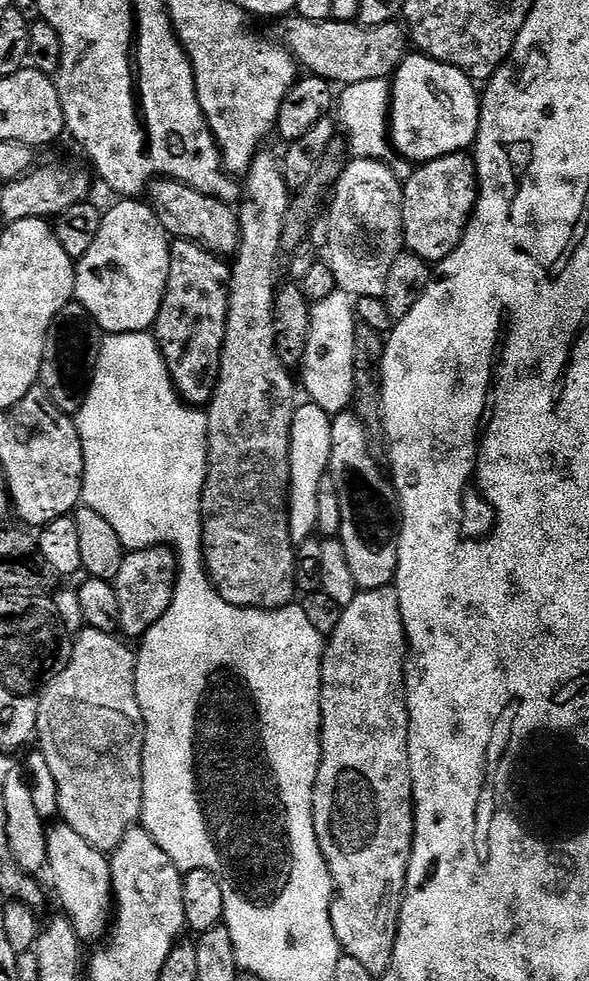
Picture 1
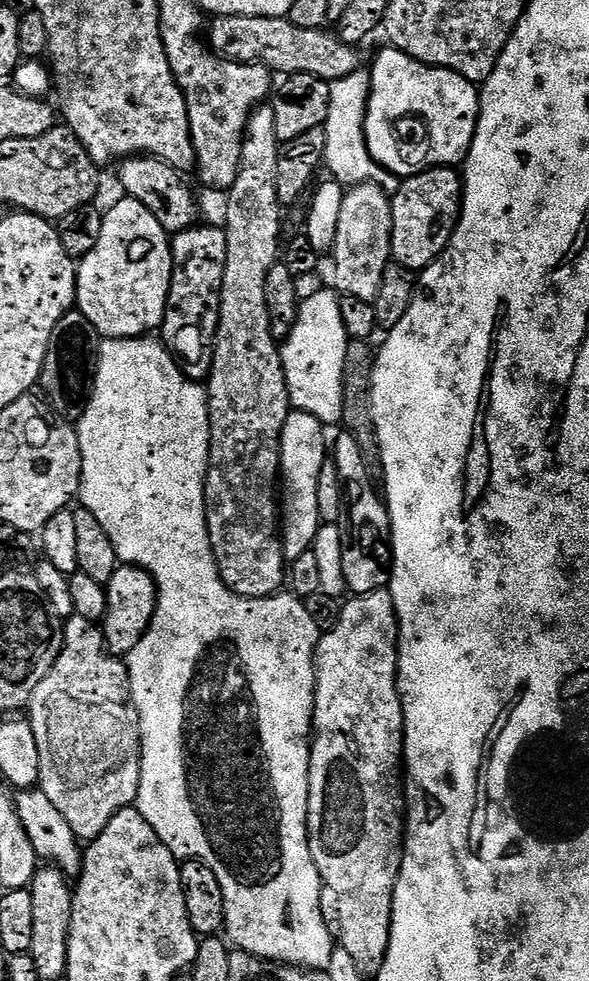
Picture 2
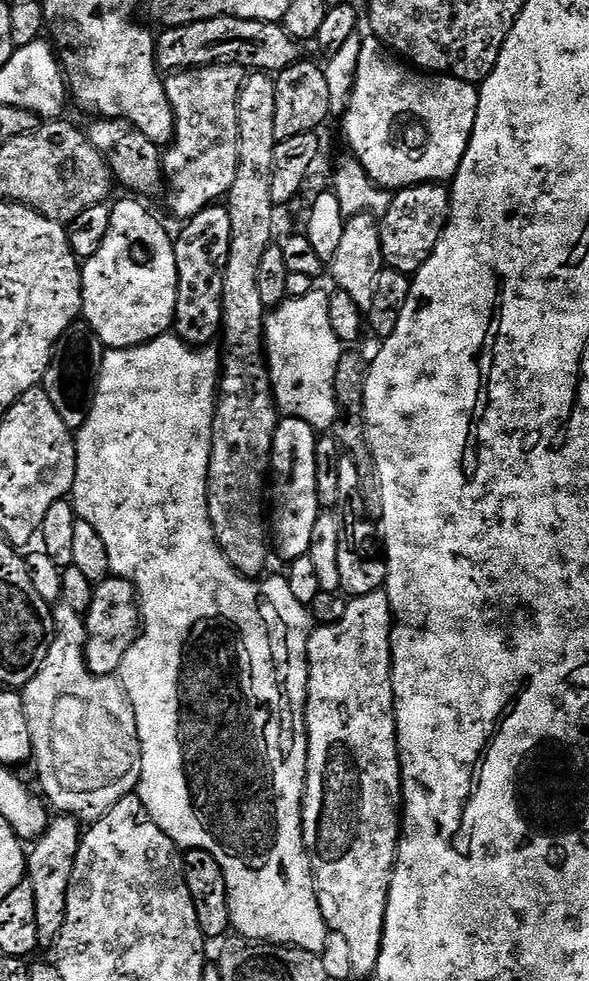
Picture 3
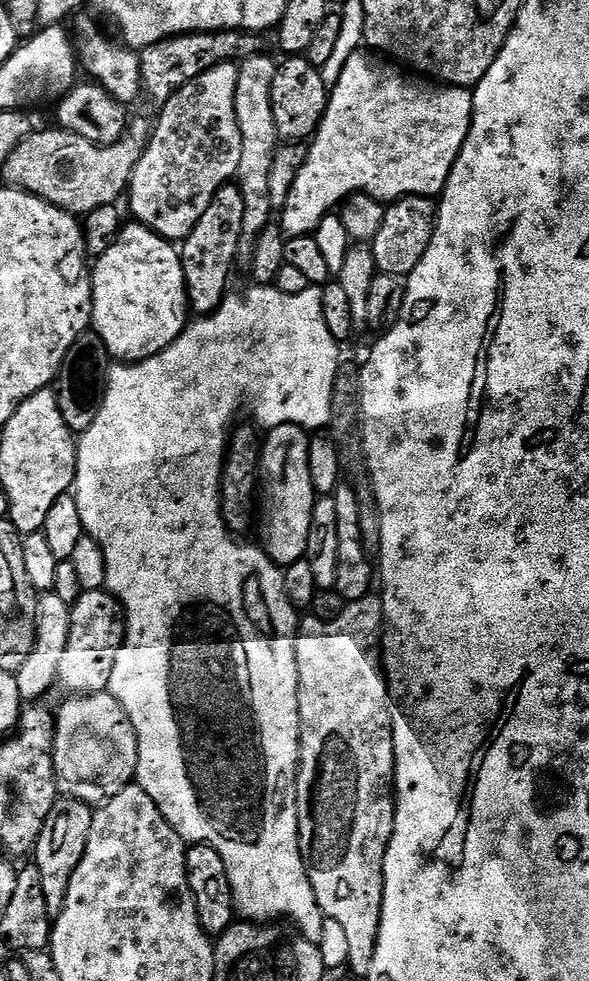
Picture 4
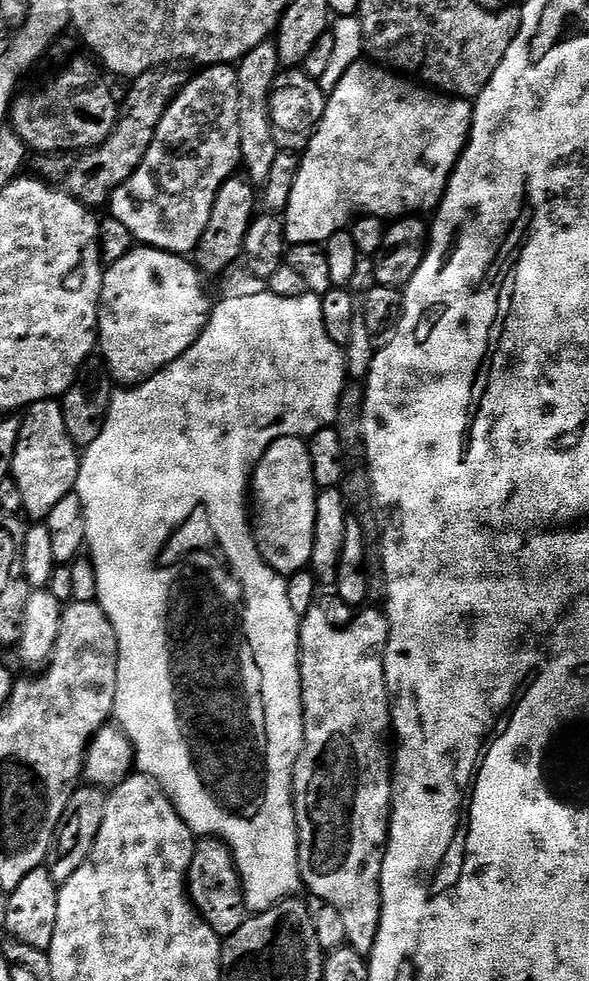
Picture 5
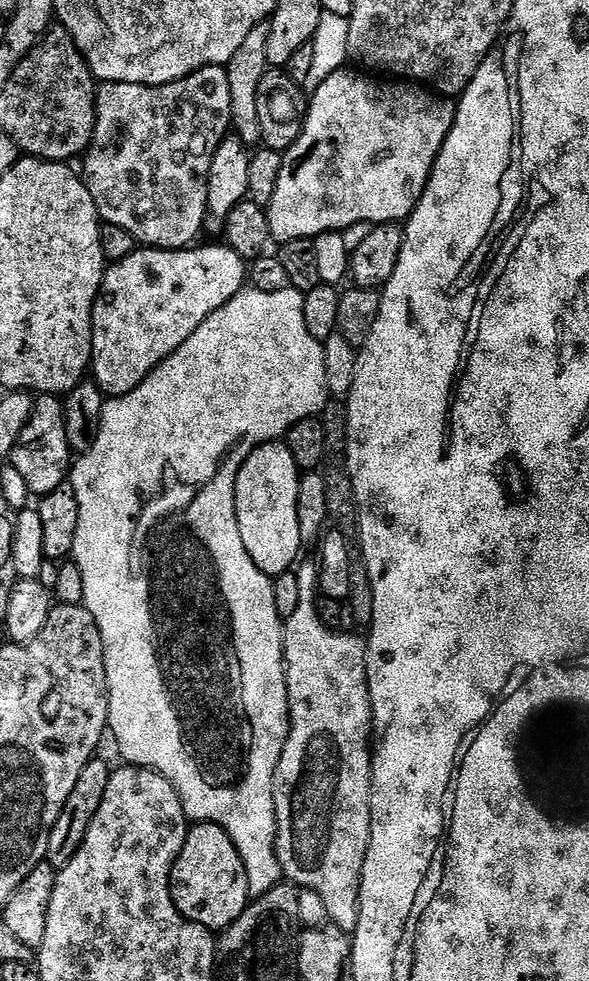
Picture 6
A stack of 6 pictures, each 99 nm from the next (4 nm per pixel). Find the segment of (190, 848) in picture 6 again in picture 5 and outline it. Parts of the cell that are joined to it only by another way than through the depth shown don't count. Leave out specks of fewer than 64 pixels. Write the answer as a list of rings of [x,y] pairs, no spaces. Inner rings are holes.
[[[200,838],[195,841],[192,861],[188,863],[186,891],[200,917],[216,931],[217,936],[229,936],[239,926],[242,919],[240,874],[236,871],[236,862],[223,840]]]

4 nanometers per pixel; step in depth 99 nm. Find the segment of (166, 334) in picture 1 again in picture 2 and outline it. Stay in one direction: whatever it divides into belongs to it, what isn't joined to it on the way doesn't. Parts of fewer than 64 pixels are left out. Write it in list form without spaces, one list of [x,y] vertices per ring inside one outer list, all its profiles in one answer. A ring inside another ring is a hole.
[[[197,223],[171,237],[172,277],[166,298],[164,322],[158,332],[187,376],[201,382],[212,375],[216,331],[220,321],[222,274],[226,274],[226,234],[223,227]]]

